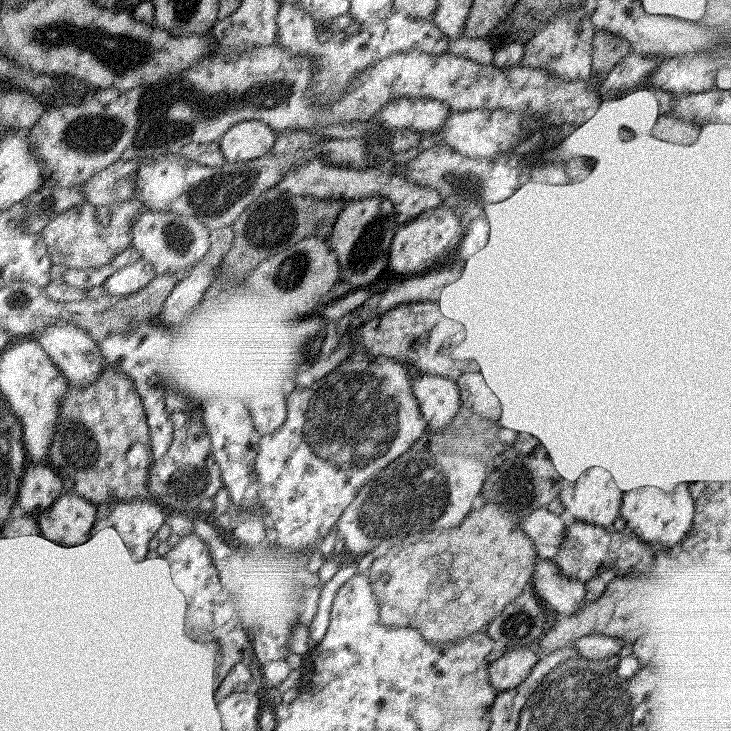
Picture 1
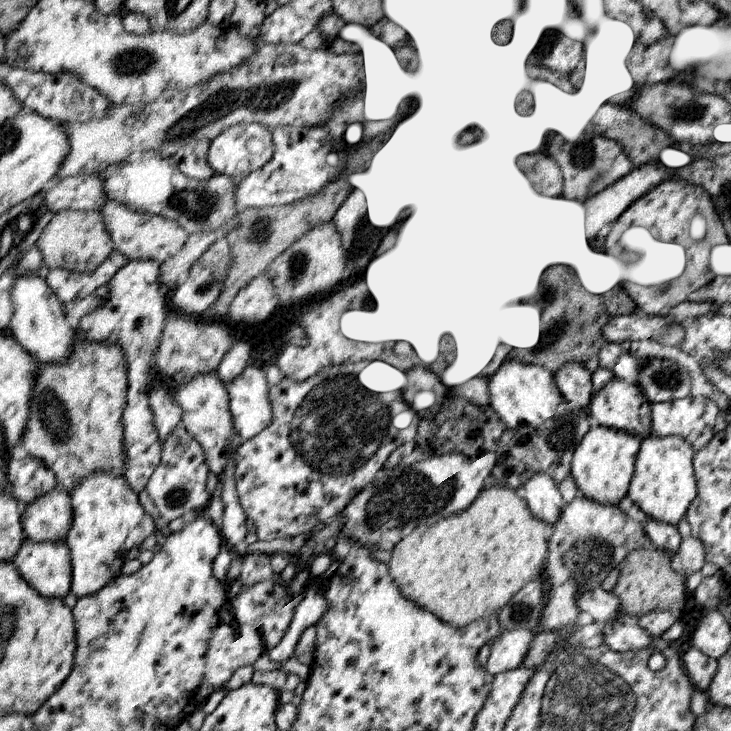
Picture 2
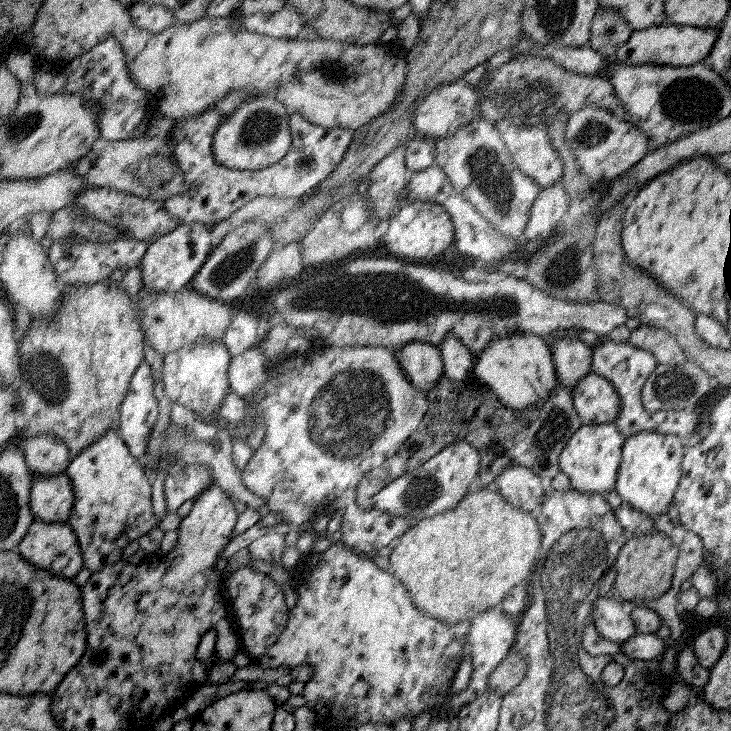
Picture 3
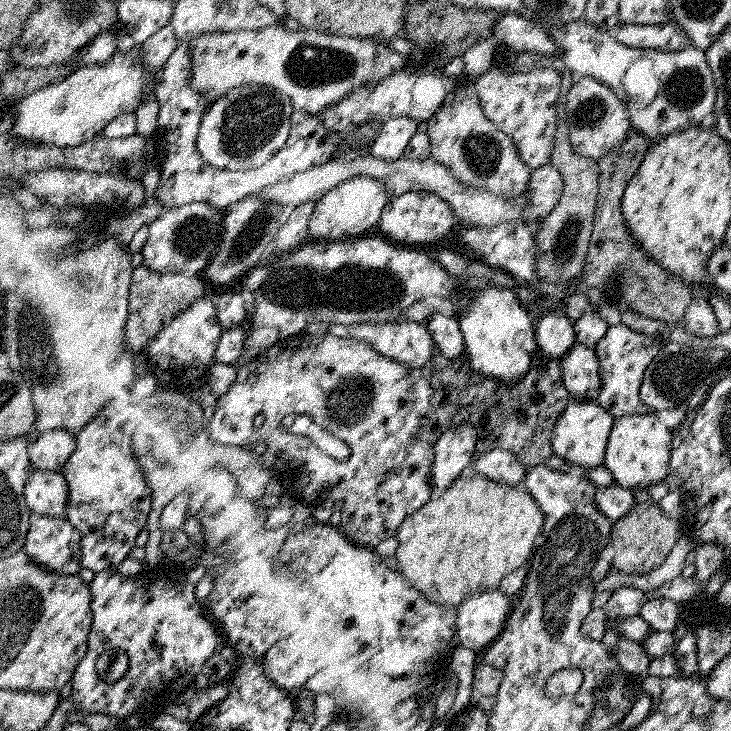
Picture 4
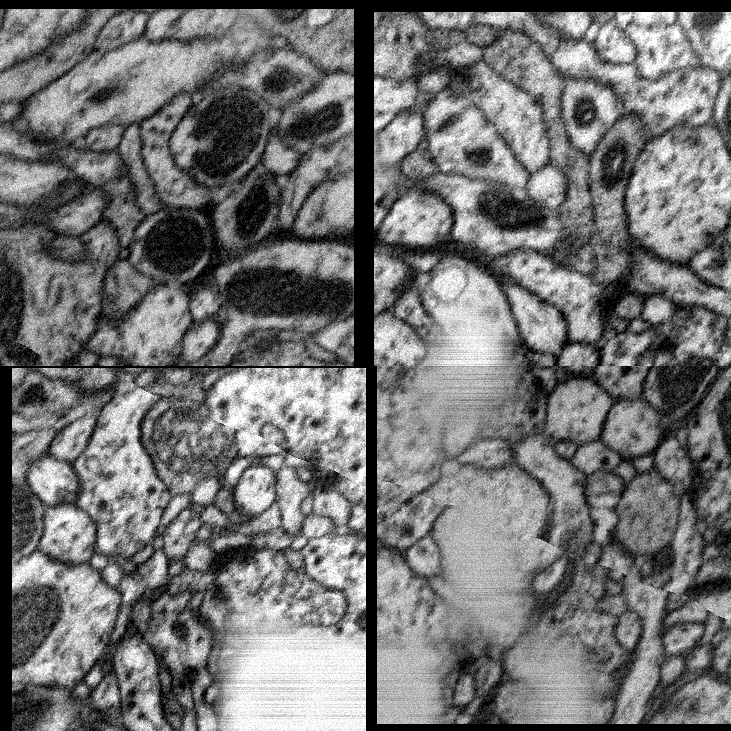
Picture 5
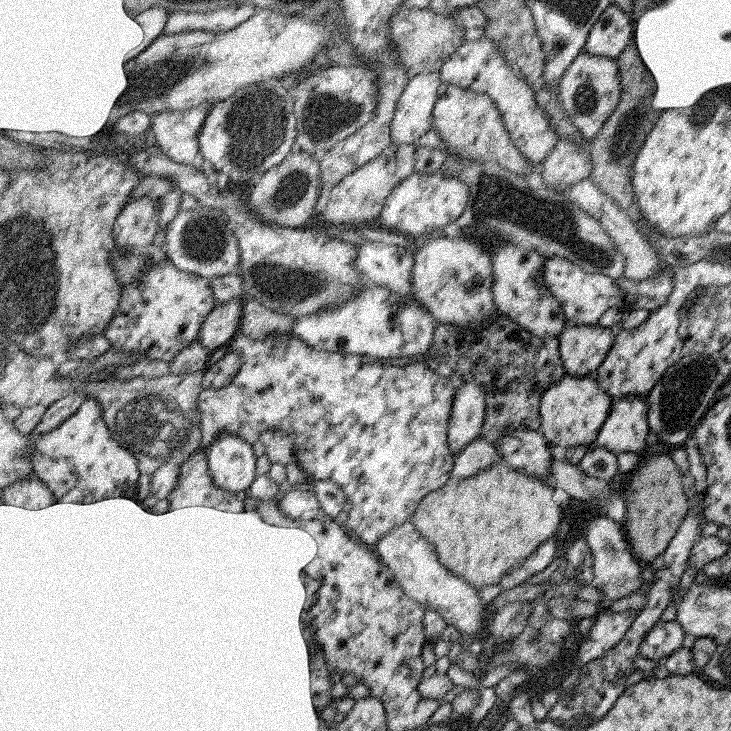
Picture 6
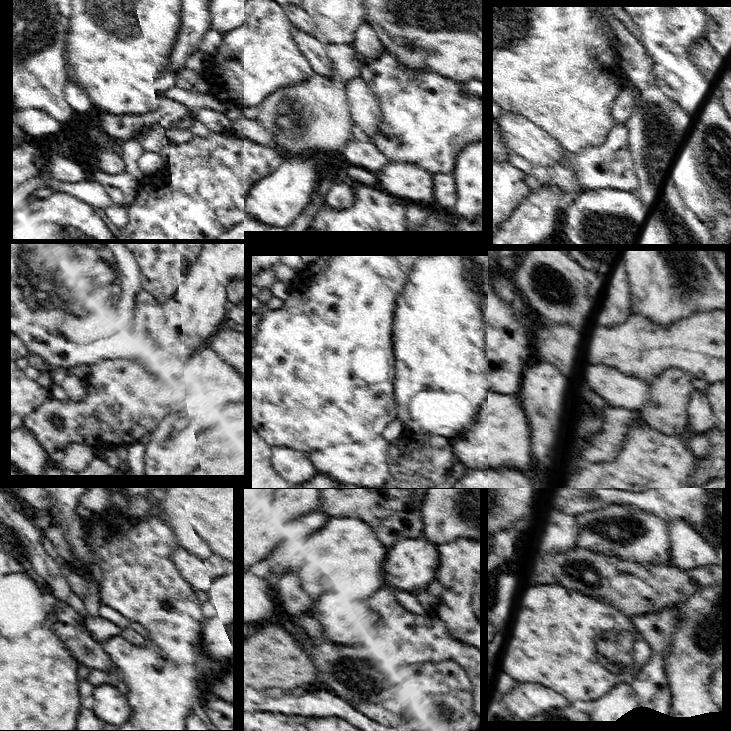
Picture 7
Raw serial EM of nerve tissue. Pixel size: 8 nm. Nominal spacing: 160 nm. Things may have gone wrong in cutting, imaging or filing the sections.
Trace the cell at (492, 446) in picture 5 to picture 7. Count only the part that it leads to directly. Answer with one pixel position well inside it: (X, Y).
(296, 468)

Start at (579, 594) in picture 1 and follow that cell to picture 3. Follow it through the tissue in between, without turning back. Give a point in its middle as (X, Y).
(612, 617)

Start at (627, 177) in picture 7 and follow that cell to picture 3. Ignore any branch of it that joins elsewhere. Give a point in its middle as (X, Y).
(214, 192)

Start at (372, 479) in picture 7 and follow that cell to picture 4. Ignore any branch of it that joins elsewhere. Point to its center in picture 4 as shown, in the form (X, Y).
(458, 447)

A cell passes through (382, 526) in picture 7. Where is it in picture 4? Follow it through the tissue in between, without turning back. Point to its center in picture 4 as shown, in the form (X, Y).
(522, 418)

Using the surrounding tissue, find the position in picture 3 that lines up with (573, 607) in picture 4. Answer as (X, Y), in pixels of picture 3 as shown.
(578, 614)

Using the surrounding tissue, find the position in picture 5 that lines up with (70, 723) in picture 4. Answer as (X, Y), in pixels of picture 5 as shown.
(91, 724)

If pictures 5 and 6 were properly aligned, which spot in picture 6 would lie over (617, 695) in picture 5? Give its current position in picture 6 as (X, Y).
(592, 696)

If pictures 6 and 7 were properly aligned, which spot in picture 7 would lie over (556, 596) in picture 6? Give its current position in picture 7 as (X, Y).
(149, 589)

